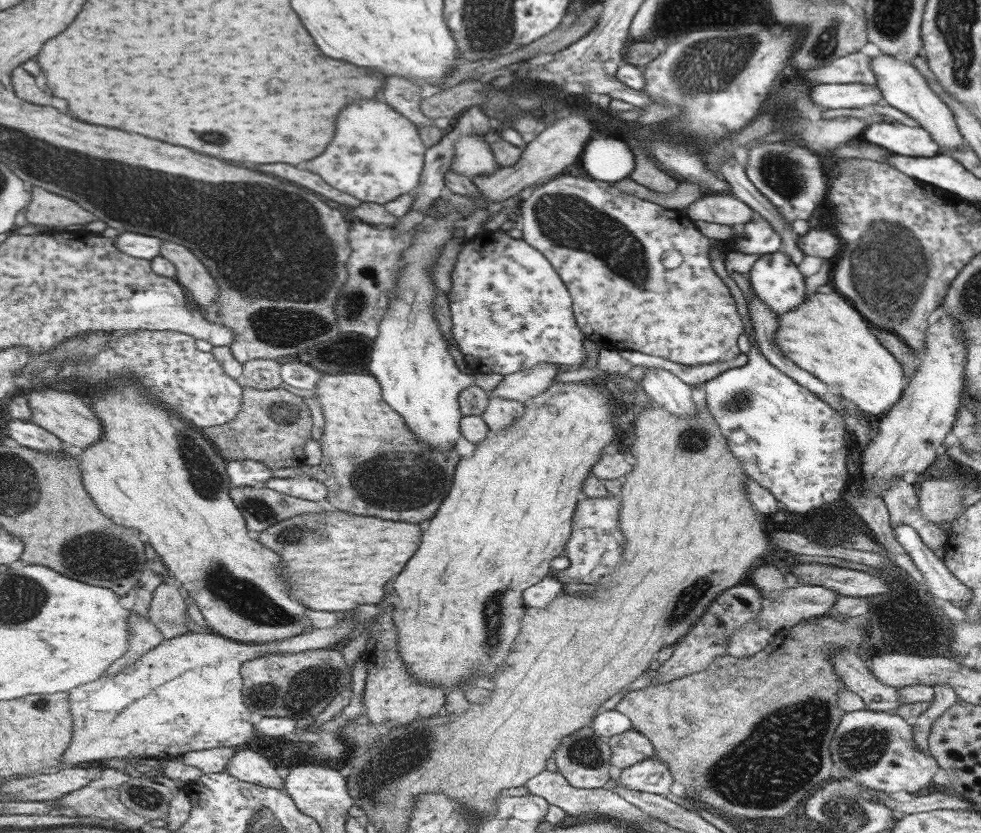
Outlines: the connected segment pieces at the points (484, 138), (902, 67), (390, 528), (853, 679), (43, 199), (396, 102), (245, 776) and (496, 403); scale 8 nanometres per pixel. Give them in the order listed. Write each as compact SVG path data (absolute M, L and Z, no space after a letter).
M490 128L486 134L468 134L454 142L454 157L448 171L472 176L490 175L497 169L496 161L491 151L493 135L497 129Z
M879 53L870 58L870 69L876 80L876 87L880 90L881 100L893 108L897 108L911 118L914 126L924 128L938 144L939 154L950 154L959 145L965 144L956 127L955 116L949 110L947 104L932 91L928 81L925 80L917 69L907 61L896 59L887 53Z
M343 510L308 512L281 521L255 535L261 544L283 556L285 568L282 574L288 580L288 585L293 586L290 595L295 600L309 609L342 613L358 604L376 606L385 596L385 584L401 572L405 562L415 554L420 540L418 524L355 516Z
M851 649L833 651L830 654L837 676L847 690L863 700L864 709L874 712L891 712L905 703L899 699L897 688L881 684L870 673L867 664Z
M43 188L33 189L33 204L27 208L31 225L62 231L71 225L87 225L97 220L91 212L81 208L75 200L47 192Z
M391 76L387 80L389 84L385 84L385 92L383 92L385 102L404 117L408 117L417 129L420 126L431 125L432 120L419 111L419 102L422 99L421 86L402 76Z
M255 750L237 751L229 761L227 772L233 776L269 788L286 791L286 777L281 778L277 767L271 766L269 758Z
M488 396L487 406L480 417L488 426L488 430L499 432L511 426L523 413L523 403Z

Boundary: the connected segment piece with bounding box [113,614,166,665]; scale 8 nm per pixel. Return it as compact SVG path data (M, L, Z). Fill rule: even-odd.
M133 614L133 638L131 638L131 650L125 660L113 664L133 664L135 660L143 658L145 654L159 646L166 638L161 629L146 617Z

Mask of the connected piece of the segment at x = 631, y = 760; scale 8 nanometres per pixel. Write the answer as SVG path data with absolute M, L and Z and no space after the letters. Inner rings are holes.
M633 729L611 736L607 740L611 764L624 769L642 759L655 756L653 746L645 737Z

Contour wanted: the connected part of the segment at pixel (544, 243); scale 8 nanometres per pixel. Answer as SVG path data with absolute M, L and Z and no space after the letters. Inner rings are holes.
M565 174L539 184L531 191L527 199L523 198L518 207L521 239L544 253L545 260L548 260L549 264L552 264L552 268L559 273L561 280L564 280L566 288L569 289L574 300L576 324L581 328L580 331L584 332L585 336L600 348L613 351L634 350L641 352L641 354L656 356L685 366L731 362L739 354L737 336L743 332L743 324L741 324L741 318L737 316L737 308L735 308L733 298L727 292L727 286L717 278L717 275L709 266L709 240L703 234L699 234L687 218L681 220L681 216L679 216L679 222L677 222L675 209L665 210L665 208L657 206L653 202L639 200L637 196L629 196L629 194L619 192L615 188L599 188L591 180L565 176ZM663 262L671 262L671 264L679 262L679 264L675 268L665 268Z

